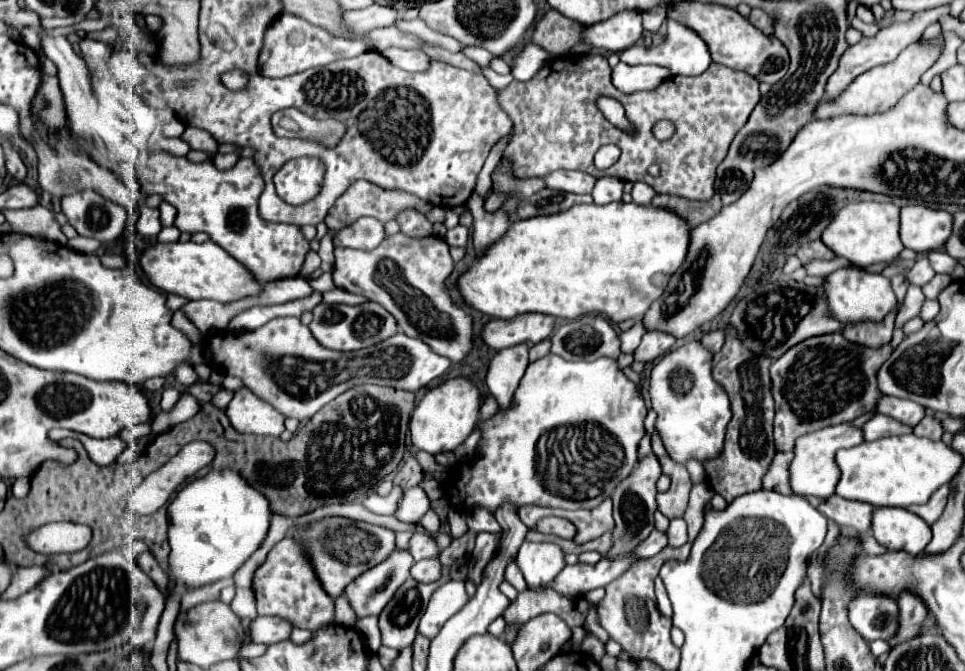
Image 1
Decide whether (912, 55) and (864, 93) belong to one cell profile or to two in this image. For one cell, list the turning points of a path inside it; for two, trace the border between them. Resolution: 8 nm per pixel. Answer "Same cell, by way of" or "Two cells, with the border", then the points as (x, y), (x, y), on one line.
Same cell, by way of (891, 78)

